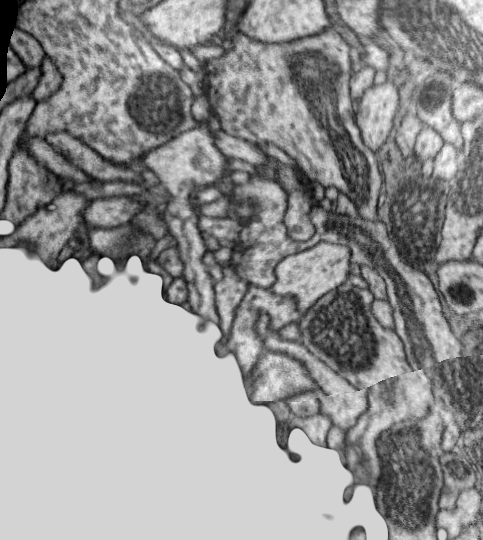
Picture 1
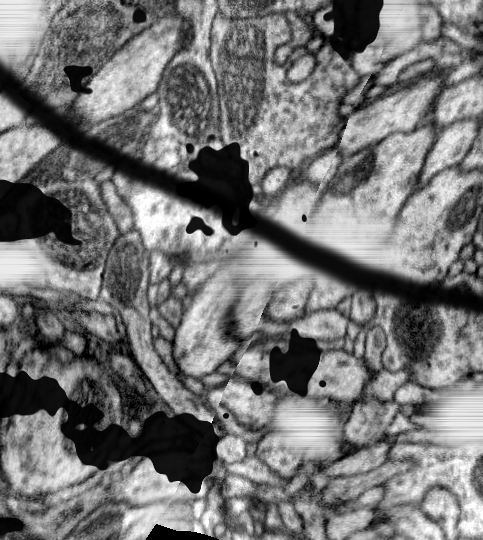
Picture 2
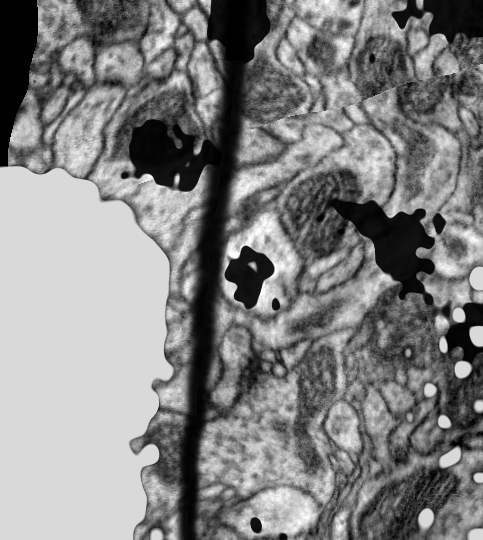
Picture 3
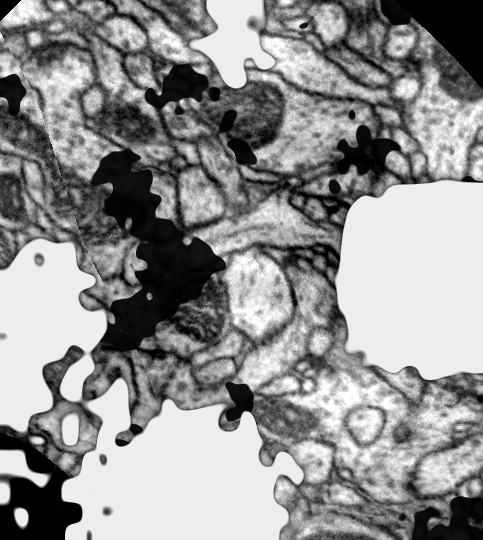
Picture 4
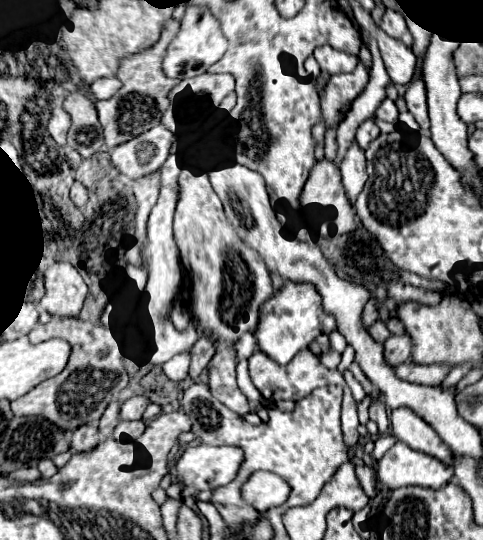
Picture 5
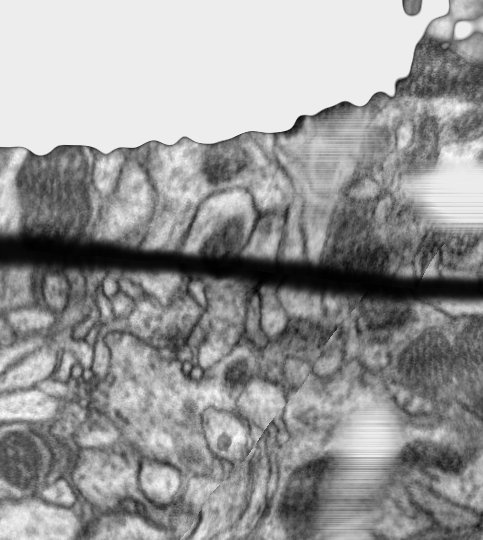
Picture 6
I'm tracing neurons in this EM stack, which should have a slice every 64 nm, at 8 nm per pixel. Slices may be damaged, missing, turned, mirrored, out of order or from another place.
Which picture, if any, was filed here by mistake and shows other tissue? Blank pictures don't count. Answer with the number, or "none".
2

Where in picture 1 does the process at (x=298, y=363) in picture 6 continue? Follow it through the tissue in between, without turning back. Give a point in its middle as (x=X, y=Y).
(x=444, y=165)

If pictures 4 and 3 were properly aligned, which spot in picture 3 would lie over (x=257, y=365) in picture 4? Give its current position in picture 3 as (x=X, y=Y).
(x=295, y=313)

